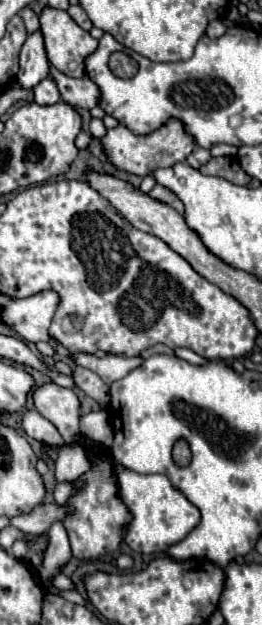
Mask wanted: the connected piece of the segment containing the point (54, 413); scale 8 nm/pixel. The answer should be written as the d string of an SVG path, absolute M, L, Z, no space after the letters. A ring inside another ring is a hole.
M49 382L33 392L33 400L37 410L59 430L65 444L77 442L81 438L79 434L81 402L73 390Z

